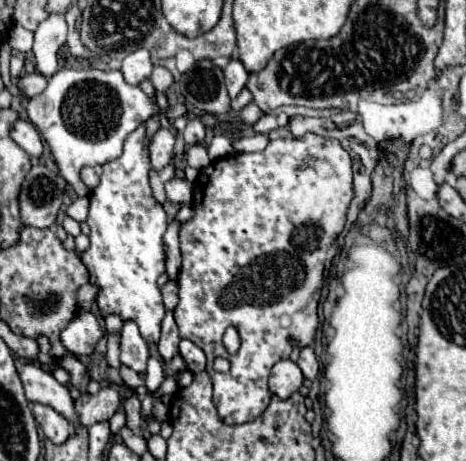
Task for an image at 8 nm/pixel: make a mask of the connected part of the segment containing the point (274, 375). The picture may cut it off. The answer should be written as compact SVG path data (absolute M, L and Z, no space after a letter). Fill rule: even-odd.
M281 360L273 366L269 376L269 390L281 400L287 400L291 394L295 394L303 384L303 374L299 366L291 360Z

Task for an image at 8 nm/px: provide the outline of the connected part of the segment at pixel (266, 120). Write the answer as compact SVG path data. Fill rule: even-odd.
M264 114L254 125L253 130L256 133L269 133L270 131L277 129L278 124L275 117Z

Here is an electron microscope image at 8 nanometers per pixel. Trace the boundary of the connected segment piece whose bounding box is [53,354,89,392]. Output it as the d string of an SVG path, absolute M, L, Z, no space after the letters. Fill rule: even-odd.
M65 354L61 358L53 358L55 364L59 364L61 368L65 368L71 376L71 384L77 388L77 390L85 390L89 386L89 370L85 364L81 364L73 354Z

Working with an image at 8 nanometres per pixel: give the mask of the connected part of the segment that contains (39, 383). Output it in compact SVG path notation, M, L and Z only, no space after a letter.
M29 362L19 368L19 378L23 382L27 400L47 404L55 408L59 414L63 414L67 420L71 420L75 426L79 426L73 408L73 398L69 396L69 390L53 378L53 374L39 368L39 364Z

